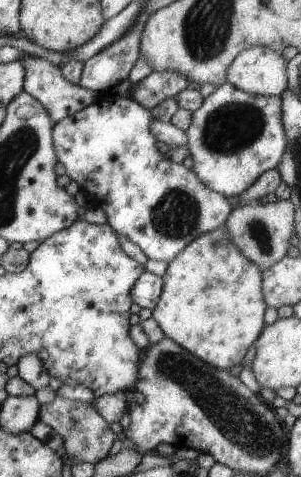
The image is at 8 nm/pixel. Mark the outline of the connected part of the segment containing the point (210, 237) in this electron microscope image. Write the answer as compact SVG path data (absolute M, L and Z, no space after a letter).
M224 226L200 234L188 242L167 262L161 277L162 292L151 310L151 317L158 322L164 337L172 339L196 359L214 368L224 370L240 363L246 350L264 328L262 316L267 306L262 296L261 270L238 252L234 242L230 242Z

